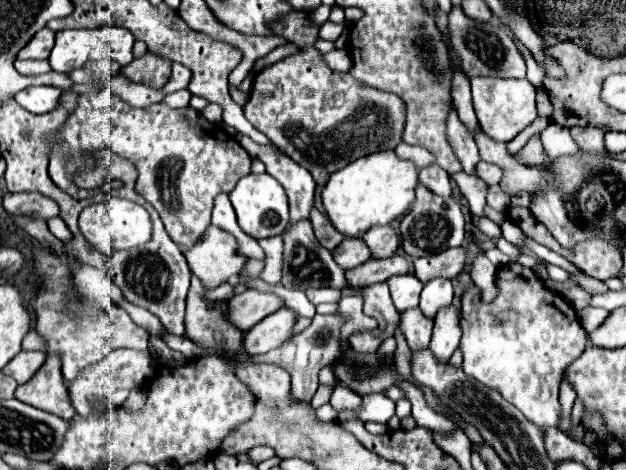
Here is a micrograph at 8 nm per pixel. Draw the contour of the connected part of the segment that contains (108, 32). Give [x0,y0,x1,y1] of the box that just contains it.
[49,26,135,72]

